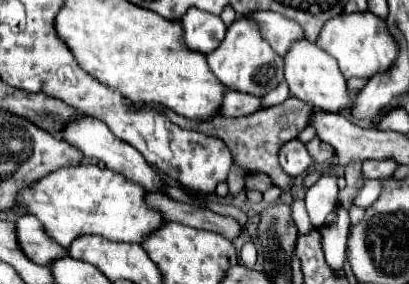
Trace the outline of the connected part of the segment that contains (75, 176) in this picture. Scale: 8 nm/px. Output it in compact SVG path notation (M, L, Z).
M66 166L40 182L20 192L20 204L30 210L46 228L46 232L64 248L68 248L78 236L98 234L116 242L138 242L142 244L152 232L164 224L160 210L146 202L146 188L126 180L122 174L88 166Z

